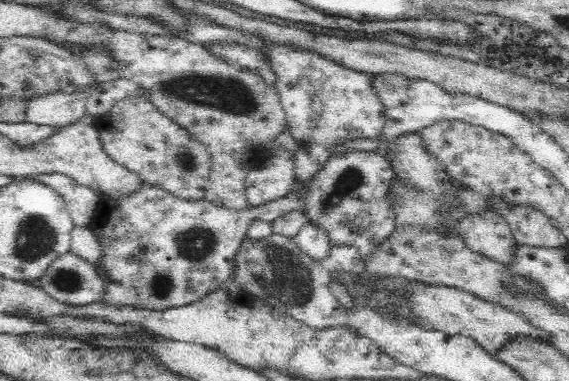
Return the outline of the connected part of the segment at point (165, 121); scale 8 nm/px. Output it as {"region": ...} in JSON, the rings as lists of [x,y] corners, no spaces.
{"region":[[[140,96],[127,97],[121,103],[113,105],[108,113],[96,116],[94,126],[99,131],[103,151],[108,157],[131,172],[137,173],[144,183],[167,191],[182,200],[204,199],[206,190],[210,187],[210,154],[178,123],[162,115],[151,101],[146,101]]]}

